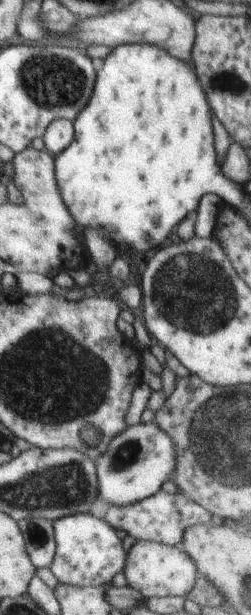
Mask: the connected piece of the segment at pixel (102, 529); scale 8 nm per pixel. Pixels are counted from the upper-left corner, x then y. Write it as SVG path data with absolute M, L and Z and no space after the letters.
M74 514L54 520L53 530L56 549L50 569L59 583L78 587L110 586L113 576L123 573L127 552L118 530L105 519L91 514Z

